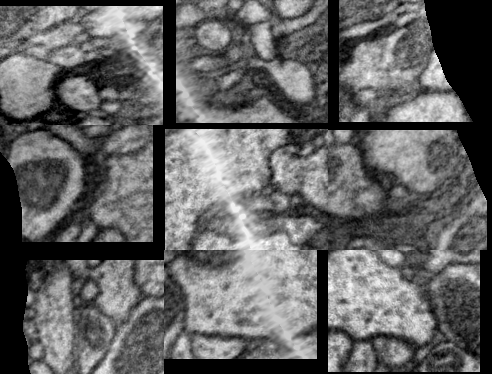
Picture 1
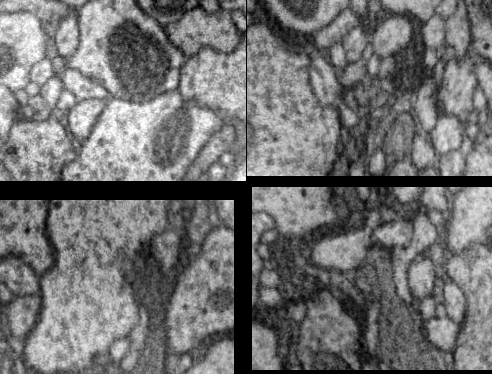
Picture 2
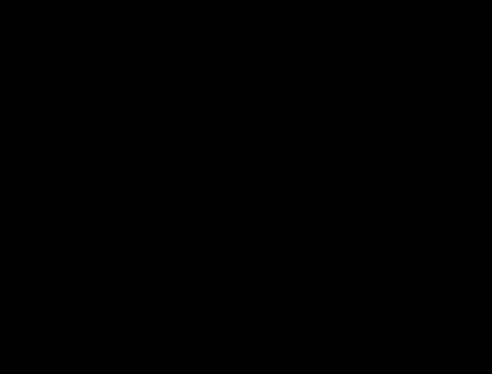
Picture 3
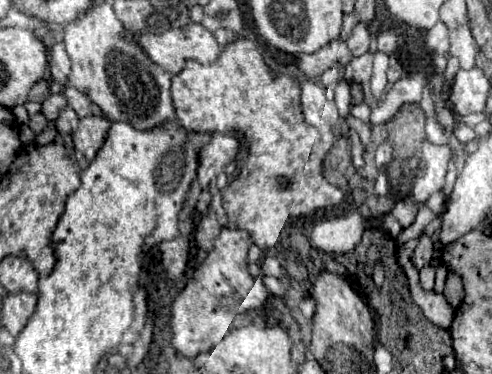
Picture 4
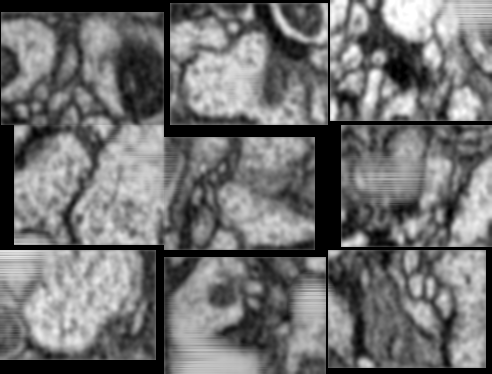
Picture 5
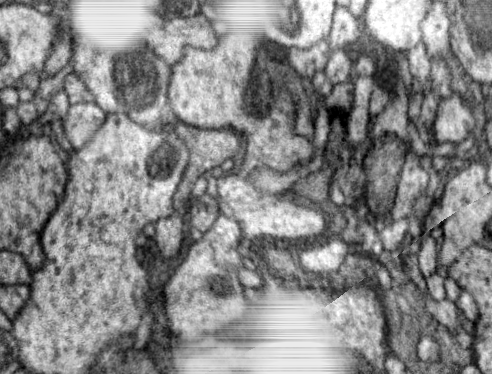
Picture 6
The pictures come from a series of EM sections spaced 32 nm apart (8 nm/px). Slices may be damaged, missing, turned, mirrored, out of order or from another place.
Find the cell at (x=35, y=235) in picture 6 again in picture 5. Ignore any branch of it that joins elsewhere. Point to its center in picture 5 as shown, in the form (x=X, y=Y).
(x=38, y=193)

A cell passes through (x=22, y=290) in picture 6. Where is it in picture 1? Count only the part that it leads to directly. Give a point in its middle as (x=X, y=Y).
(x=394, y=350)

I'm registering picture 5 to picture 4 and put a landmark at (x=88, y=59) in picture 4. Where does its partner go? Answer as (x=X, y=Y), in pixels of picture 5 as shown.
(x=98, y=52)

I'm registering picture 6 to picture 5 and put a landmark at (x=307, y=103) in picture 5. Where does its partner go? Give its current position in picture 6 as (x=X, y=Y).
(x=294, y=113)

